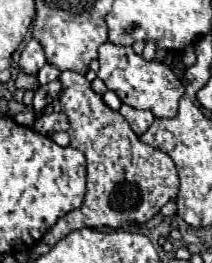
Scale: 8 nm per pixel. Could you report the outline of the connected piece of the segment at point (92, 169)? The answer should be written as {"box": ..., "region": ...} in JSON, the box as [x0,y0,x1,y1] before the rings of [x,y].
{"box":[42,71,178,247],"region":[[[64,71],[60,75],[60,81],[66,91],[76,91],[60,95],[60,103],[70,121],[70,145],[86,155],[88,185],[82,207],[64,215],[42,237],[42,241],[50,247],[54,247],[58,239],[64,239],[70,231],[82,227],[122,229],[128,223],[146,223],[178,195],[178,173],[174,161],[164,151],[142,143],[128,121],[118,111],[106,107],[100,95],[92,93],[90,83],[84,75]]]}

